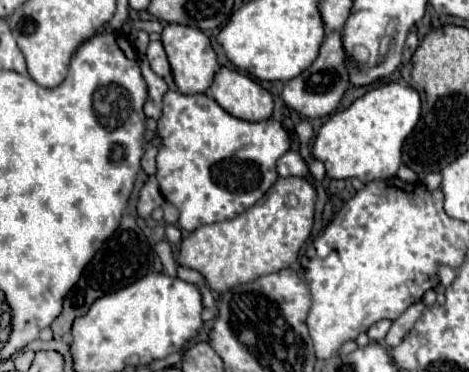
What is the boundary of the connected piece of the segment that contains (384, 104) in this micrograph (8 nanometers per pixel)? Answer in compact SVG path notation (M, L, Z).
M388 83L368 91L348 109L334 113L318 131L312 155L324 163L332 179L360 179L362 183L396 177L402 143L420 119L420 95L404 83Z

